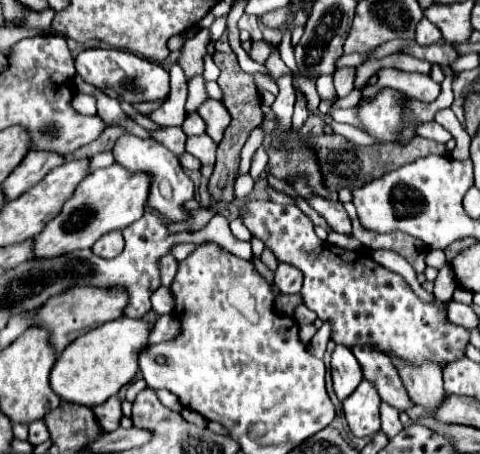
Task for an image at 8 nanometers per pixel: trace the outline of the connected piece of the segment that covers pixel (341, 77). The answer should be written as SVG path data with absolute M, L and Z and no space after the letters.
M338 67L334 73L334 87L338 97L348 95L354 89L354 79L356 79L356 67Z

